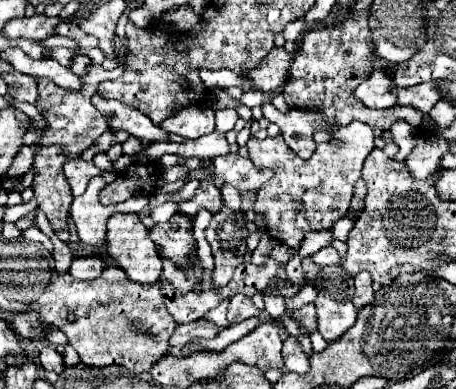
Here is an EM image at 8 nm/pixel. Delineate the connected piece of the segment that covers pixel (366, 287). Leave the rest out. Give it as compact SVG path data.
M360 272L354 276L354 298L352 298L352 302L360 310L370 300L372 300L372 278L368 276L368 272Z

